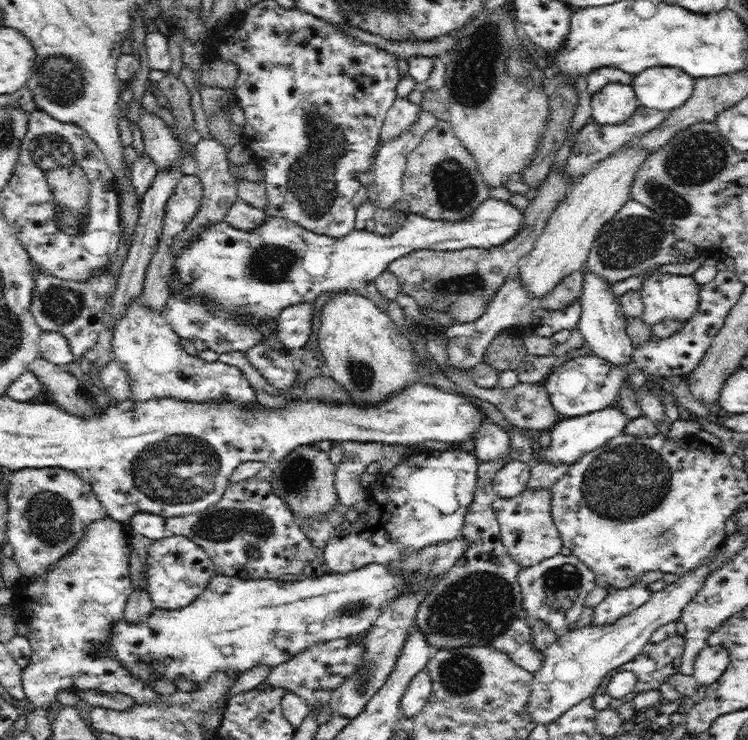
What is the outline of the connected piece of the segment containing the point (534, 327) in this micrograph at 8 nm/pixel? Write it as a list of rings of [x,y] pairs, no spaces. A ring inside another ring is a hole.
[[[576,299],[570,306],[558,310],[535,306],[528,326],[536,336],[551,337],[560,330],[577,328],[580,312],[580,299]]]

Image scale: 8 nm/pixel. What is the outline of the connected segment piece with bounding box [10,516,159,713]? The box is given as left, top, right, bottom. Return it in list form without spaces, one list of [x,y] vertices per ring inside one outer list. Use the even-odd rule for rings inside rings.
[[[108,516],[94,520],[86,528],[81,544],[48,568],[44,580],[22,576],[15,582],[10,606],[15,611],[15,618],[29,626],[26,638],[32,647],[30,662],[22,669],[22,688],[38,710],[47,713],[50,705],[57,701],[60,691],[76,693],[76,690],[94,689],[106,693],[117,692],[130,696],[137,704],[150,704],[159,699],[158,692],[154,692],[151,685],[130,674],[115,656],[107,654],[112,627],[122,620],[128,597],[133,591],[129,564],[134,552],[130,544],[131,534],[126,524]]]

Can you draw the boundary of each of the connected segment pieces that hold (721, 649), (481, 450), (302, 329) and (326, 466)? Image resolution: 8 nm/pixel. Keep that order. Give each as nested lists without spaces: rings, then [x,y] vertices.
[[[720,644],[708,645],[696,657],[692,675],[700,685],[709,685],[724,674],[728,664],[730,664],[728,648]]]
[[[487,421],[475,435],[475,455],[480,462],[508,457],[510,460],[511,443],[509,432]]]
[[[300,303],[286,307],[276,319],[274,339],[280,341],[284,348],[302,348],[312,332],[312,303]]]
[[[316,444],[296,448],[277,464],[272,465],[272,470],[273,475],[269,479],[272,491],[276,493],[276,496],[285,500],[291,512],[295,512],[303,518],[322,520],[332,510],[332,504],[338,502],[338,495],[334,488],[337,466],[328,459],[327,452],[320,450]]]

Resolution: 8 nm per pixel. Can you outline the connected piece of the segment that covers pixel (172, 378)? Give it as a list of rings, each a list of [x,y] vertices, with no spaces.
[[[141,296],[132,300],[122,318],[116,320],[111,340],[112,357],[126,370],[131,380],[129,399],[133,401],[154,398],[176,398],[186,402],[239,402],[256,404],[256,393],[244,373],[220,359],[206,362],[199,356],[190,356],[160,312],[141,303]]]

